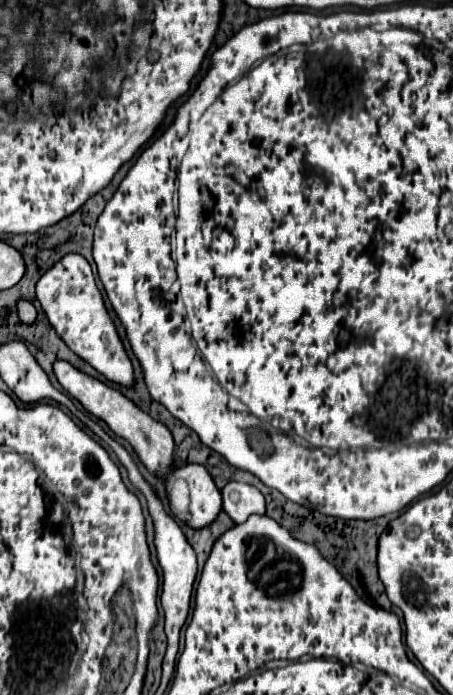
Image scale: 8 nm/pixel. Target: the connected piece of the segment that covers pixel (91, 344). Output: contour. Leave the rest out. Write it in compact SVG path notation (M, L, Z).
M66 255L36 285L36 297L62 341L86 363L90 363L108 381L122 387L134 387L134 367L118 337L116 325L104 307L100 289L96 287L90 263L82 255Z

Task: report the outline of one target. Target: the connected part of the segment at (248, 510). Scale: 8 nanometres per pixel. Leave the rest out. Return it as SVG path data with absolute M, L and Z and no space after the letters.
M228 483L222 491L224 499L224 511L230 515L230 519L240 525L244 523L250 515L264 515L266 505L264 505L264 495L246 483Z

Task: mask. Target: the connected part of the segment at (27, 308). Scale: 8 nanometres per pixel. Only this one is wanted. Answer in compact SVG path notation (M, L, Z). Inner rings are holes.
M18 301L18 317L22 323L32 325L36 321L36 309L30 301Z

